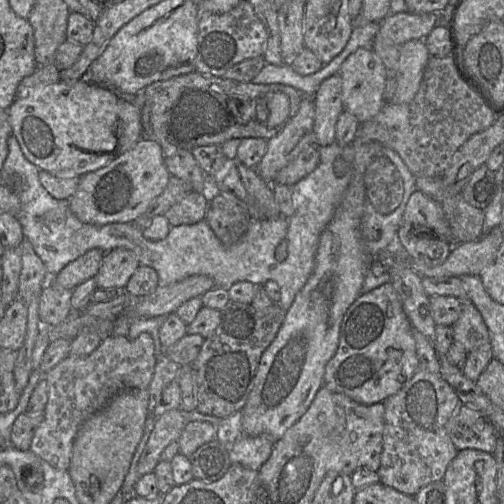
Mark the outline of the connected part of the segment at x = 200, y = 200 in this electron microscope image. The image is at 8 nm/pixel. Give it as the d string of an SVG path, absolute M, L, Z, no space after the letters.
M189 191L165 213L170 226L194 224L206 217L209 201L201 193Z

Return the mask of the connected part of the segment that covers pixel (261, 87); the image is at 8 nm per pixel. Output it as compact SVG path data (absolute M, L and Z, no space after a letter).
M192 71L178 75L168 80L152 82L145 87L145 104L141 110L141 122L143 127L142 138L155 140L163 149L164 159L167 154L174 153L178 149L192 150L197 146L211 144L221 145L232 138L263 138L269 140L283 130L287 122L274 127L268 127L267 121L259 121L257 118L256 97L266 92L283 92L290 100L289 118L294 117L300 106L303 94L297 89L284 84L255 84L253 82L238 82Z

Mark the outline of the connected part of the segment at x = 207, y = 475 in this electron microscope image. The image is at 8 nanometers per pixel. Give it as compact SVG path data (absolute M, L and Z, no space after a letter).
M217 439L200 446L188 459L194 479L203 482L218 481L232 465L226 449Z

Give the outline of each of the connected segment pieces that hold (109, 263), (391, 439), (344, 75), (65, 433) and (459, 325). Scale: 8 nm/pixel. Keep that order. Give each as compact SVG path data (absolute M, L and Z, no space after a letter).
M115 248L106 252L99 271L94 277L97 287L124 291L130 277L139 266L136 255L130 250Z
M419 367L413 377L383 402L385 407L383 449L379 482L406 494L416 495L429 483L441 481L458 450L452 443L447 423L460 406L453 388L441 377Z
M358 48L344 60L338 74L342 78L343 109L354 115L359 123L376 116L385 104L384 89L391 75L378 55L371 48Z
M147 332L134 340L128 336L110 335L87 357L67 356L43 376L48 387L48 399L44 418L36 428L28 450L52 468L67 471L73 443L82 424L119 392L148 390L156 362L153 339Z
M463 301L461 314L452 329L453 342L461 344L467 353L490 342L481 313L470 301Z

